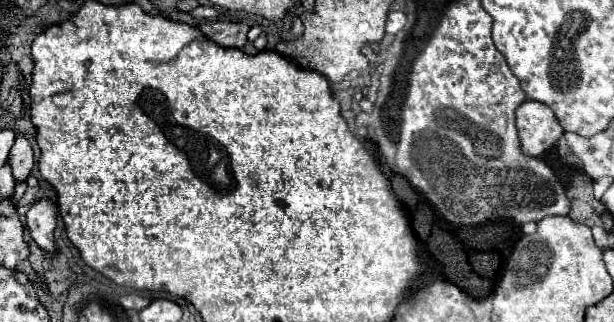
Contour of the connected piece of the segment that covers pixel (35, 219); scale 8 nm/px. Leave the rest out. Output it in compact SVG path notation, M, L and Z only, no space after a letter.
M49 200L35 202L27 212L27 228L31 232L31 238L47 258L53 258L57 252L57 244L53 240L55 214L57 210Z

